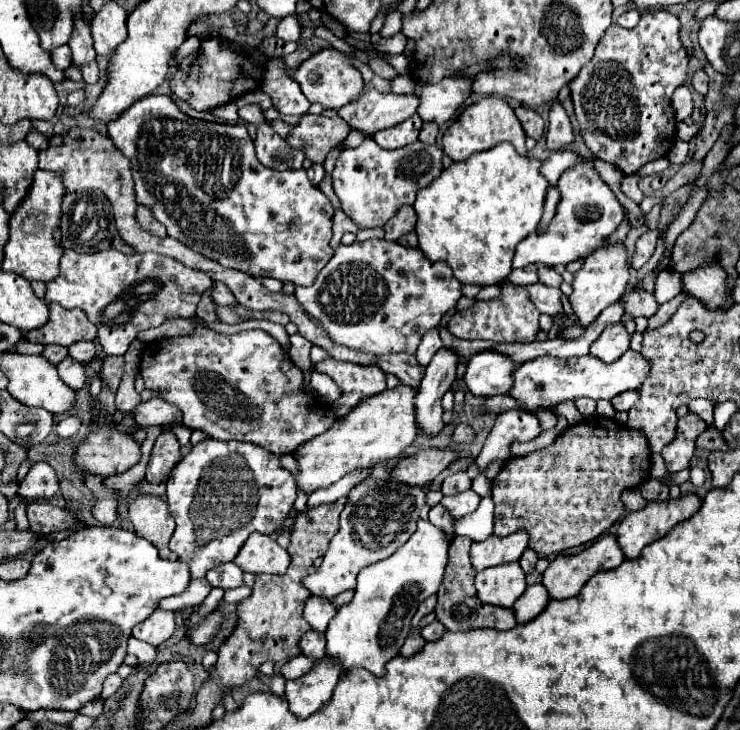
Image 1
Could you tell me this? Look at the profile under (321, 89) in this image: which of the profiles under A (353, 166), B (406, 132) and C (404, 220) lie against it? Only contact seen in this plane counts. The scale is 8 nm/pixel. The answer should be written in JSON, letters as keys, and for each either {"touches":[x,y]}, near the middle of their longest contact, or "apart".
{"A":"apart","B":"apart","C":"apart"}

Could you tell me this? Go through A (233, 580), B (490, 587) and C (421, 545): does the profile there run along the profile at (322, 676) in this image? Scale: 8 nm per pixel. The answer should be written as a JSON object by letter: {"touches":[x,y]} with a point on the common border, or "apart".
{"A":"apart","B":"apart","C":{"touches":[334,662]}}

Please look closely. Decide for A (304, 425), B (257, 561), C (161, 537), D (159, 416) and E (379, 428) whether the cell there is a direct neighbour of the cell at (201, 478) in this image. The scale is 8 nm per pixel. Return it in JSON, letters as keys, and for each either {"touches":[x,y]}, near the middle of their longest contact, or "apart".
{"A":{"touches":[246,441]},"B":{"touches":[247,538]},"C":{"touches":[173,530]},"D":"apart","E":{"touches":[296,483]}}

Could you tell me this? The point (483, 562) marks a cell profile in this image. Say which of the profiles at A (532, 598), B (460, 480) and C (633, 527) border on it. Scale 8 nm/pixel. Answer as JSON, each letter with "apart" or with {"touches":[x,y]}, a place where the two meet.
{"A":"apart","B":"apart","C":"apart"}

